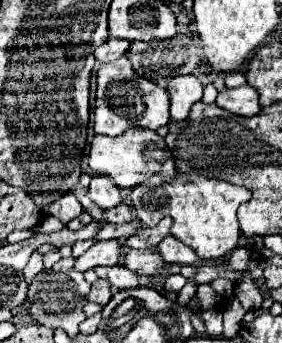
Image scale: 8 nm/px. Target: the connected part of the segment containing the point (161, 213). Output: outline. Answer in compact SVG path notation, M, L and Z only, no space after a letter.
M184 173L168 179L168 183L164 183L162 187L150 187L148 183L144 183L130 191L134 213L146 227L156 227L166 215L172 217L172 235L190 249L194 249L196 255L204 261L222 259L238 245L240 227L236 219L236 209L244 201L250 201L250 197L252 193L240 185L192 177Z

